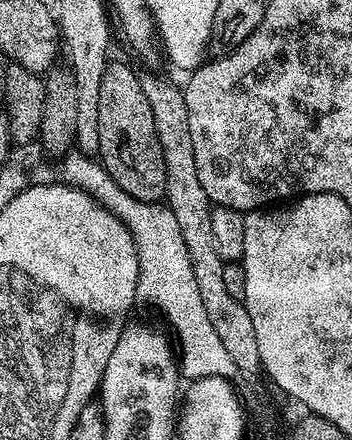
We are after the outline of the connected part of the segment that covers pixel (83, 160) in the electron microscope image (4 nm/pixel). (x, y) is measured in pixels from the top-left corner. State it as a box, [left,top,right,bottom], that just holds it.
[32,149,239,381]

